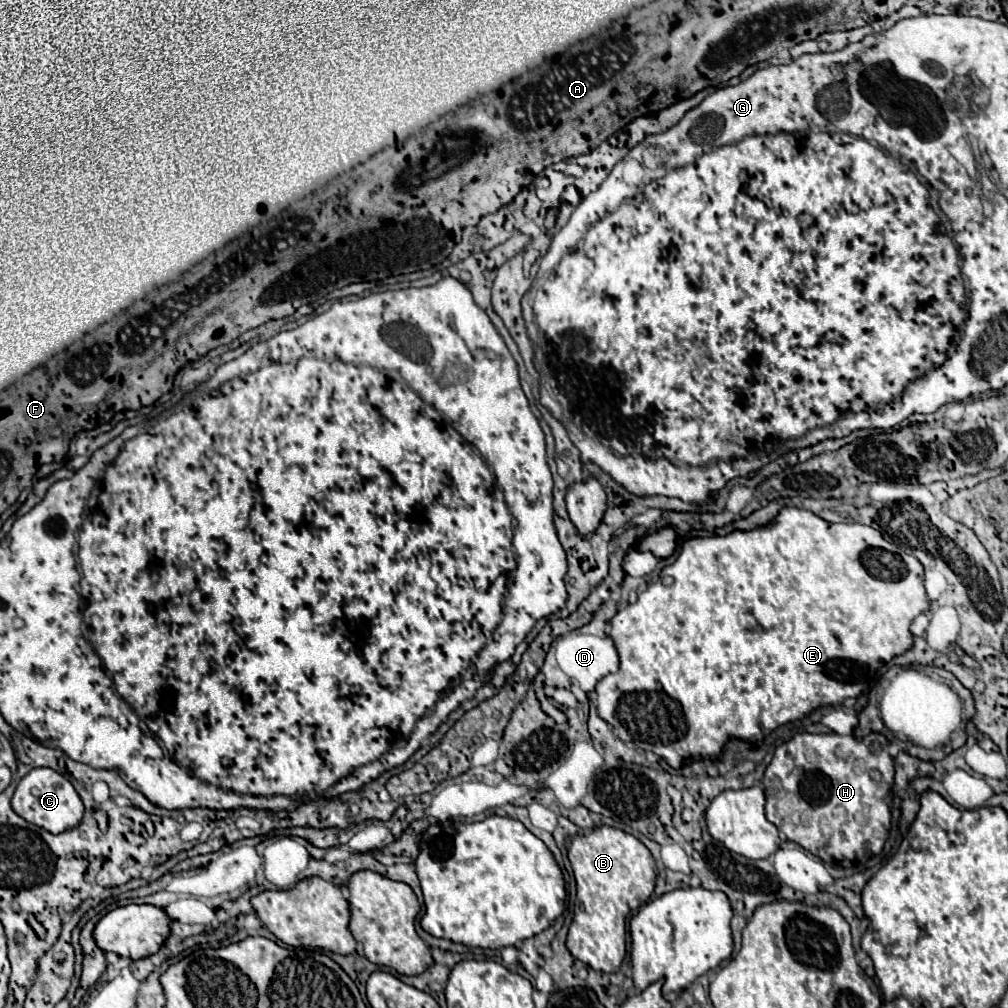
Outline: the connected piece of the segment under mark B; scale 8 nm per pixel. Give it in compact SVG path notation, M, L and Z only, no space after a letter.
M601 826L591 830L587 836L583 834L571 840L569 862L577 880L577 902L567 948L577 960L593 970L613 974L619 970L627 952L625 920L653 894L655 860L645 844L635 836L611 826Z

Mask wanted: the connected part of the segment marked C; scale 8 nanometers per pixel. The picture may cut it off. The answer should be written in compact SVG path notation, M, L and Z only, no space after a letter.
M51 768L31 770L27 776L23 776L11 798L11 808L27 822L41 826L53 834L59 834L71 826L77 826L83 818L83 802L79 794L75 792L75 788L67 778L63 778L59 772Z

